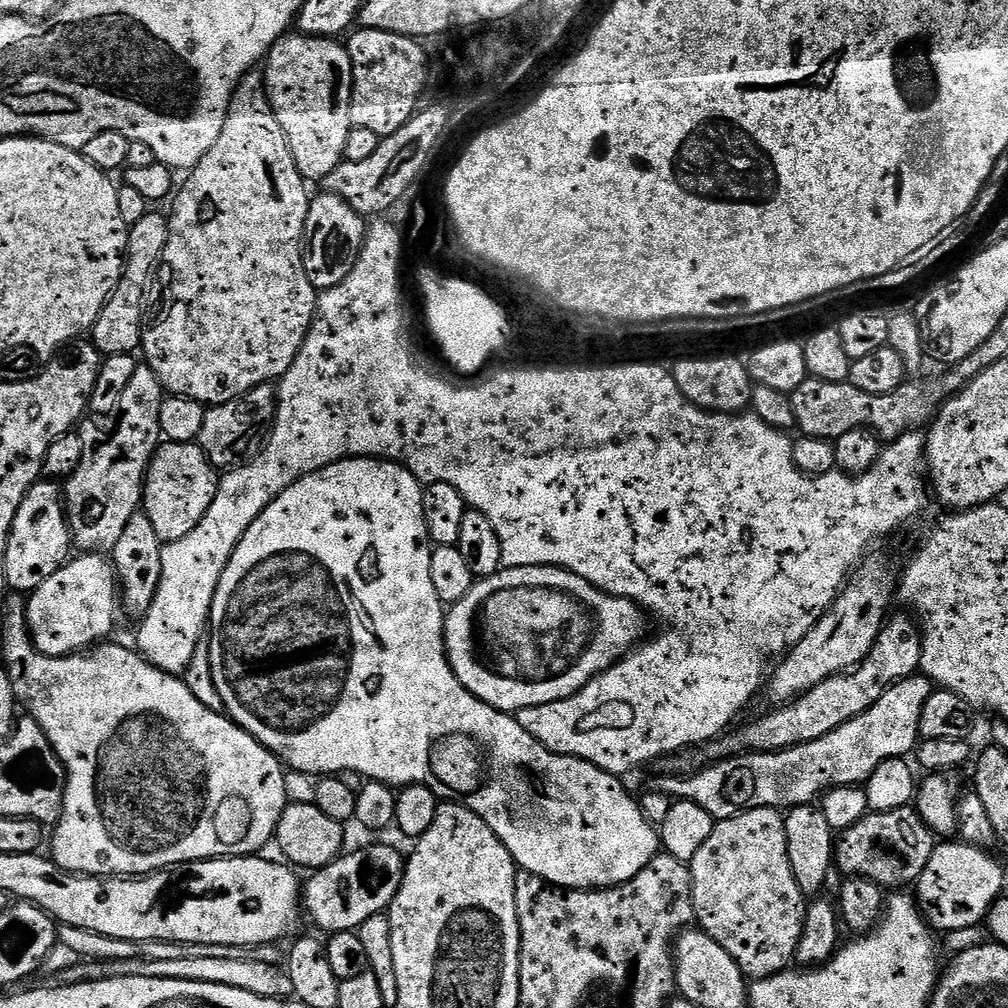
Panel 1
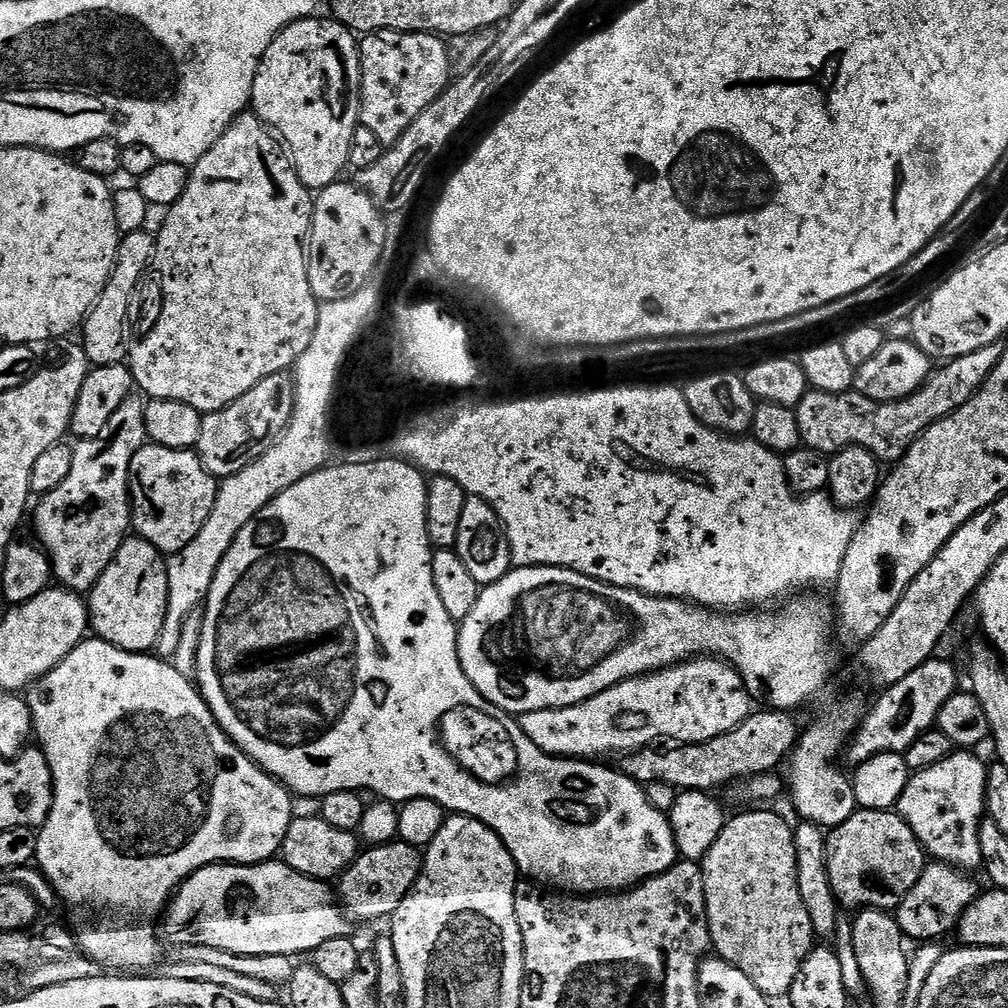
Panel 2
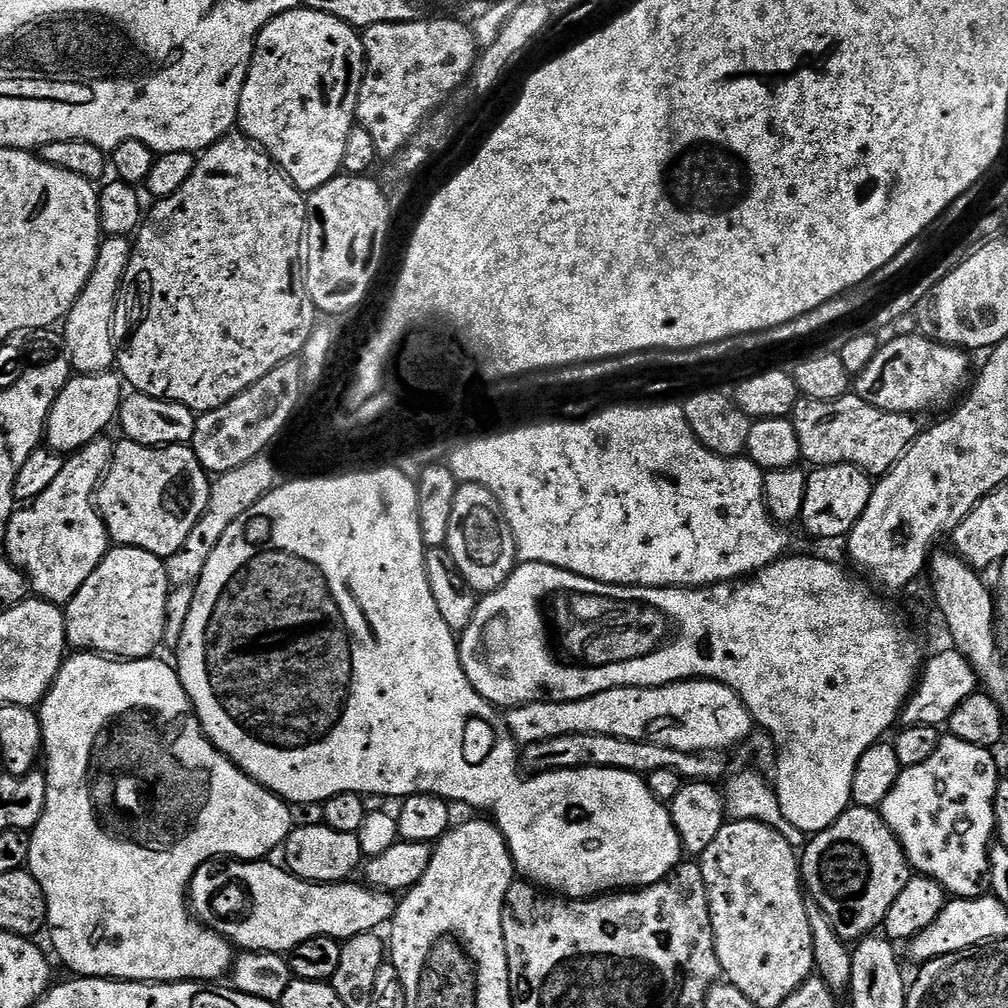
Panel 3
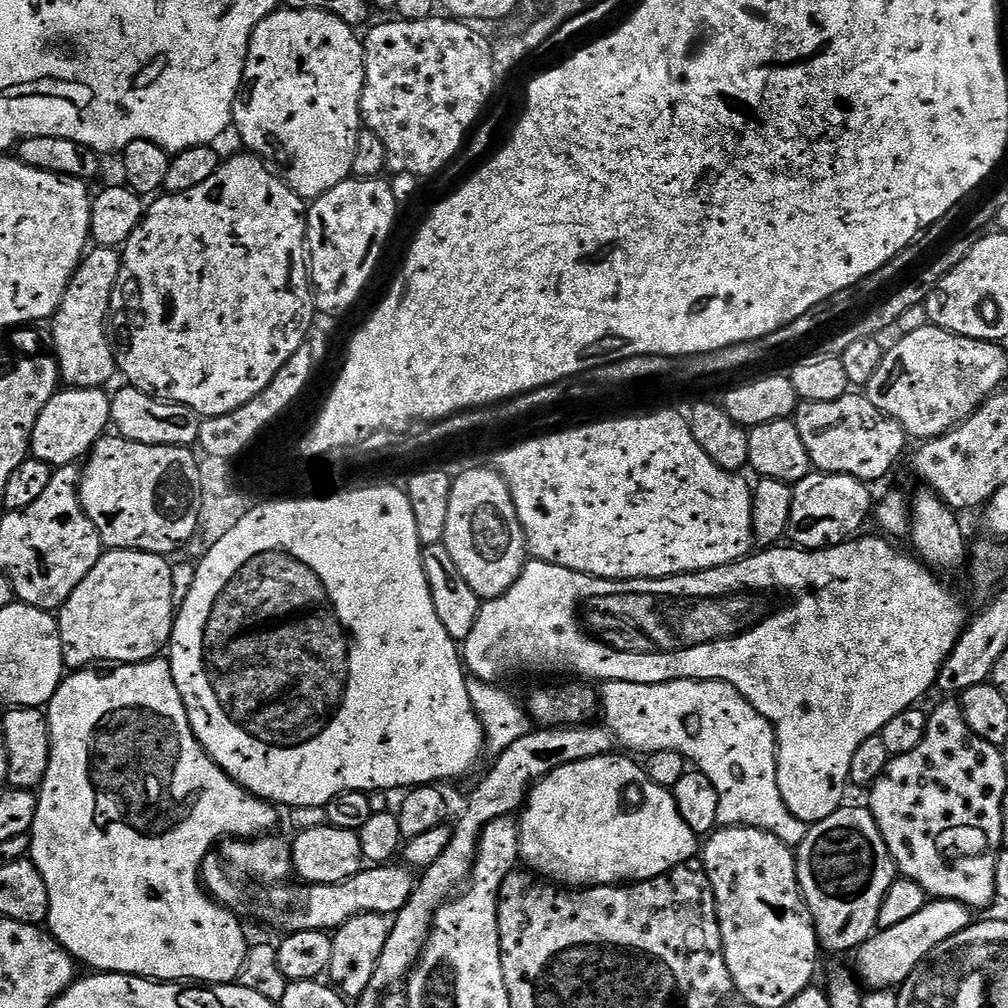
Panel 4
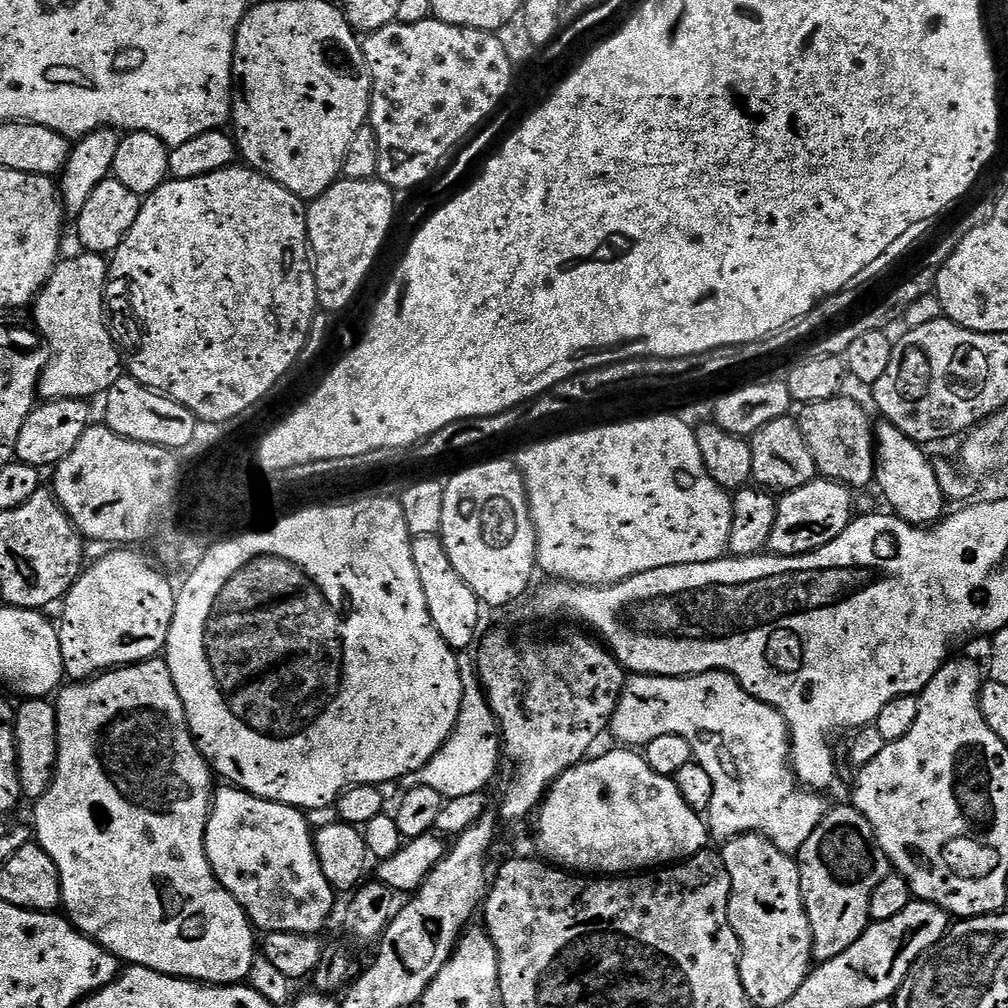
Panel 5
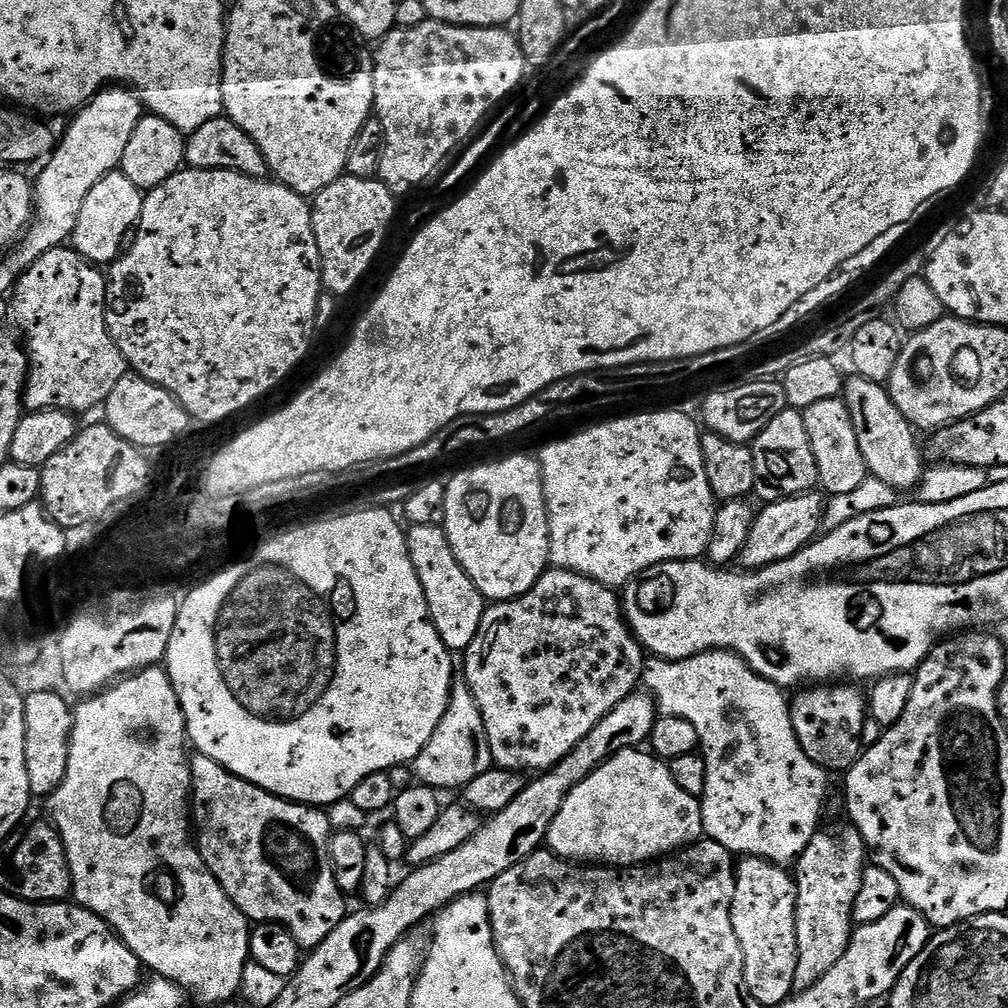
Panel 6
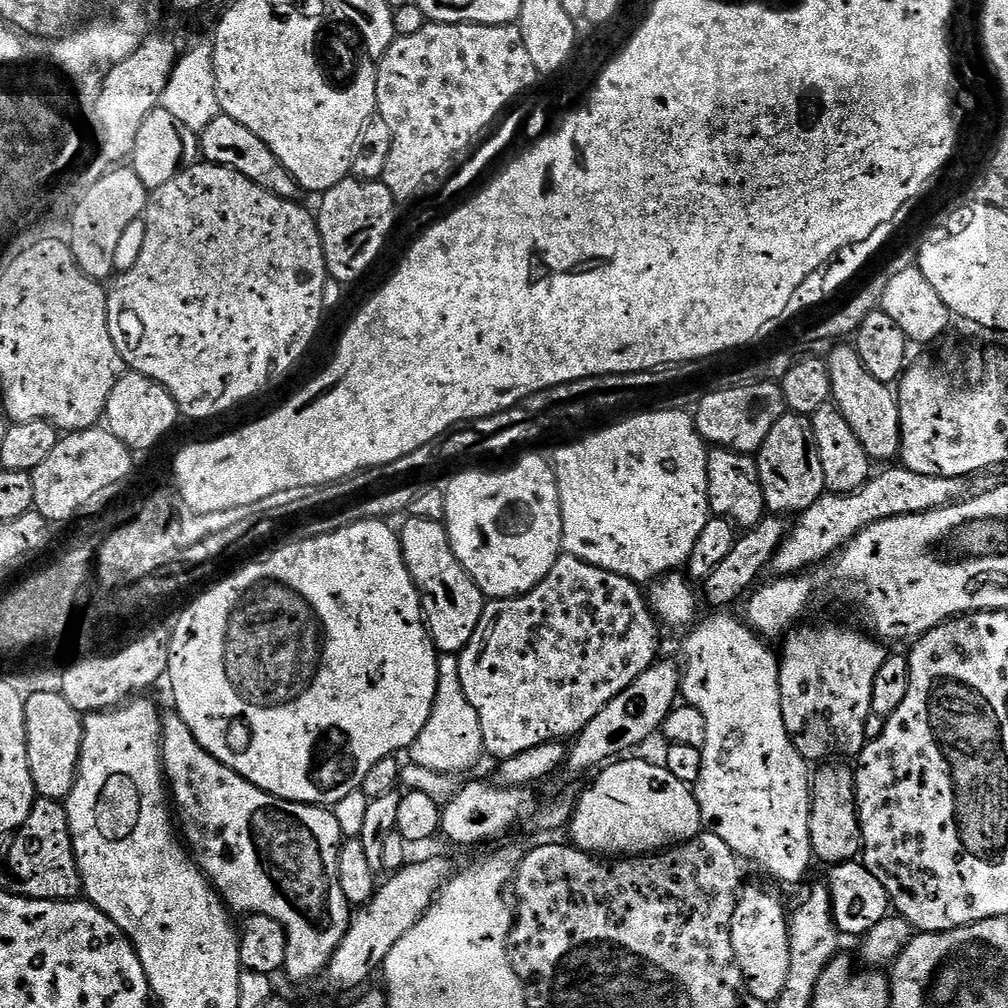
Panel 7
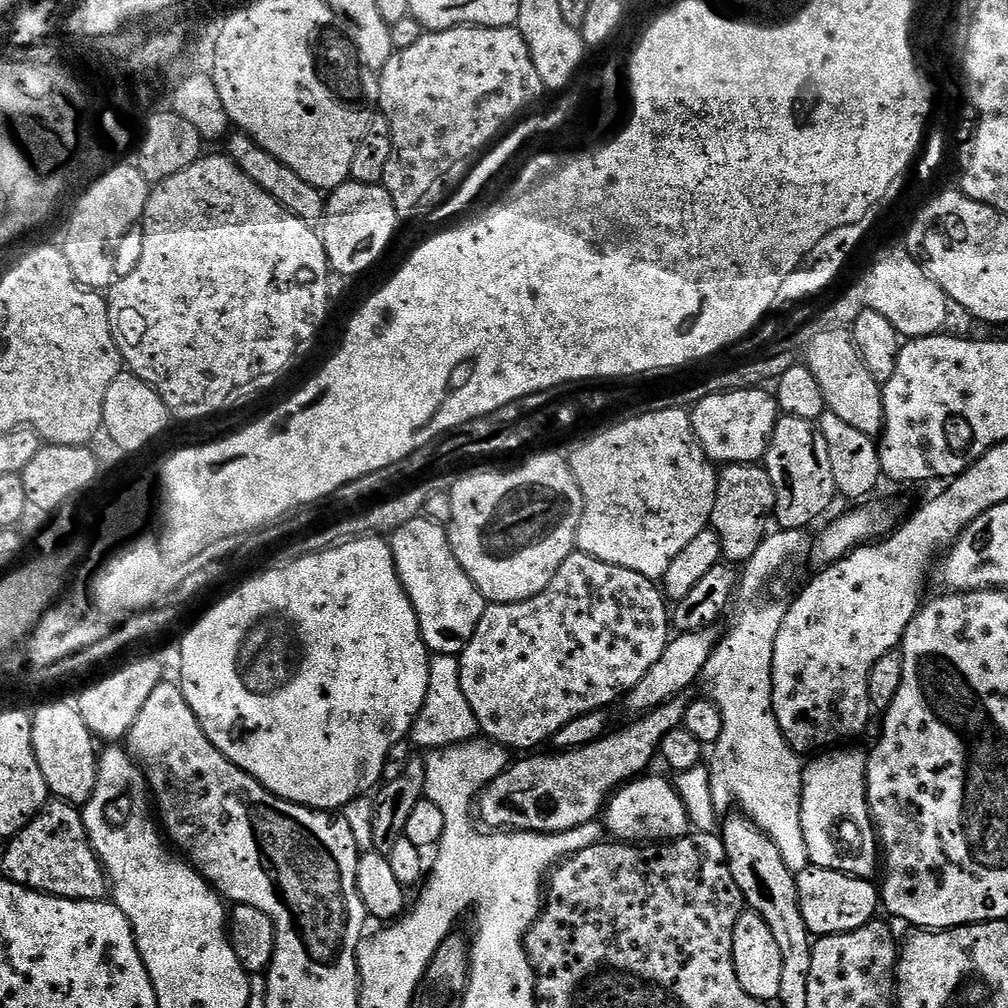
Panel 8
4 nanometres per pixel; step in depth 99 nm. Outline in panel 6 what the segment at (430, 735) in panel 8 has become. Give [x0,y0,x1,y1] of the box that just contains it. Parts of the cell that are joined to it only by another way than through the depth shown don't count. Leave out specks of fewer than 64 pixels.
[414,675,493,790]

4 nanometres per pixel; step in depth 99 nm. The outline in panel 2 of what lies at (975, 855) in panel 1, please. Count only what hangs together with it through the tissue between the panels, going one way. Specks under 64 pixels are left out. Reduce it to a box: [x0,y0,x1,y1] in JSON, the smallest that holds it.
[894,862,978,941]

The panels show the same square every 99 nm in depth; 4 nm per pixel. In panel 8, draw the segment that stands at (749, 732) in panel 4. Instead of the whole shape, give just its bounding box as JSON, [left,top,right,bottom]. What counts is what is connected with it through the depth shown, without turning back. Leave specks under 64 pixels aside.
[674,608,810,874]

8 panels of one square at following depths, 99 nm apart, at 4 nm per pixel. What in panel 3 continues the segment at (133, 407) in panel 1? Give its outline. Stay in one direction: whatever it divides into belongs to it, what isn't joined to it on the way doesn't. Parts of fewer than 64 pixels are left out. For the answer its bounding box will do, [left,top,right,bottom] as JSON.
[6,438,113,605]

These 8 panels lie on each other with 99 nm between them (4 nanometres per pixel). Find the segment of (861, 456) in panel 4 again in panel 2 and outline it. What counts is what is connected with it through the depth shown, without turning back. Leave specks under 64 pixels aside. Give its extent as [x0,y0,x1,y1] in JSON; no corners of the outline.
[795,342,1005,462]

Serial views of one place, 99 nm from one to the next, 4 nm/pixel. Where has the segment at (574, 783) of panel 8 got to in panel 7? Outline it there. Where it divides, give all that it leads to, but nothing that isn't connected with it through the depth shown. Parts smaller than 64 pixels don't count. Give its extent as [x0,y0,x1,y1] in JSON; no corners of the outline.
[440,780,574,844]

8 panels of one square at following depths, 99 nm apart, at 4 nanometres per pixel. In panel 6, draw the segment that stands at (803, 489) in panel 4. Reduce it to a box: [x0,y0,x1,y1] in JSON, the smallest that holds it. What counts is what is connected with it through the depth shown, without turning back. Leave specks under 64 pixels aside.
[739,490,825,572]

